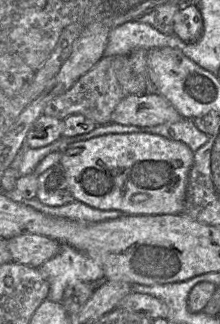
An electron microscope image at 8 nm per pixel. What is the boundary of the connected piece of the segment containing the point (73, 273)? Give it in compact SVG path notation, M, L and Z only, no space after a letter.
M60 244L60 250L54 257L38 267L42 277L49 284L47 300L61 302L67 286L72 282L95 282L104 278L102 268L85 253L71 247L68 244Z

